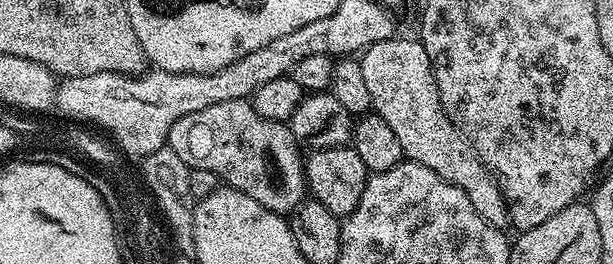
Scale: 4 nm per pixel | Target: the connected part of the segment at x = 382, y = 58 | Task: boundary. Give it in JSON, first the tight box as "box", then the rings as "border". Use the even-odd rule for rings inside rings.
{"box":[360,40,510,230],"border":[[[398,40],[370,45],[360,54],[370,109],[378,113],[380,119],[384,119],[384,123],[388,123],[388,128],[396,134],[405,160],[420,163],[428,167],[428,171],[436,171],[440,179],[460,187],[464,195],[472,199],[472,207],[476,207],[476,215],[480,215],[480,219],[505,230],[510,210],[498,186],[498,178],[474,154],[474,148],[454,126],[452,119],[448,119],[440,103],[440,91],[436,87],[428,51],[424,51],[421,40]]]}

